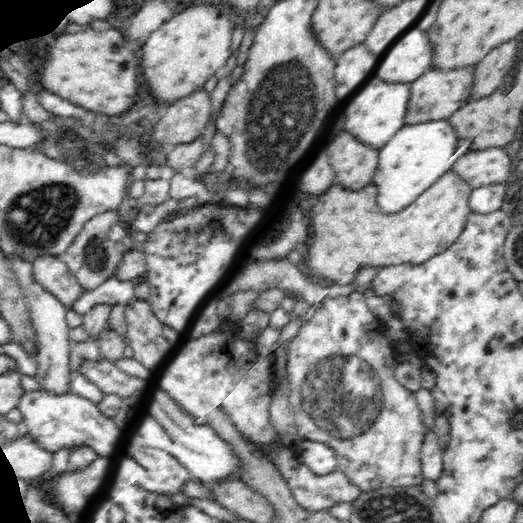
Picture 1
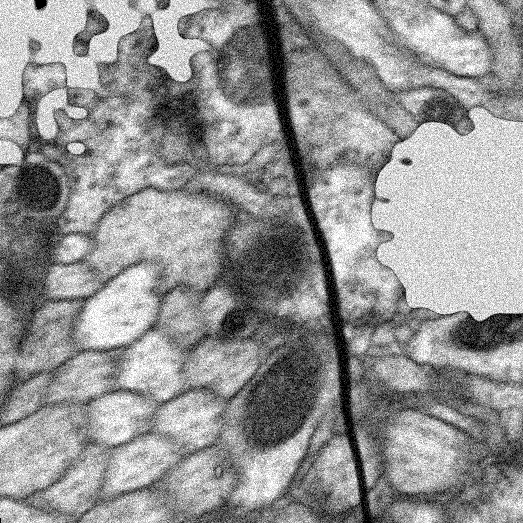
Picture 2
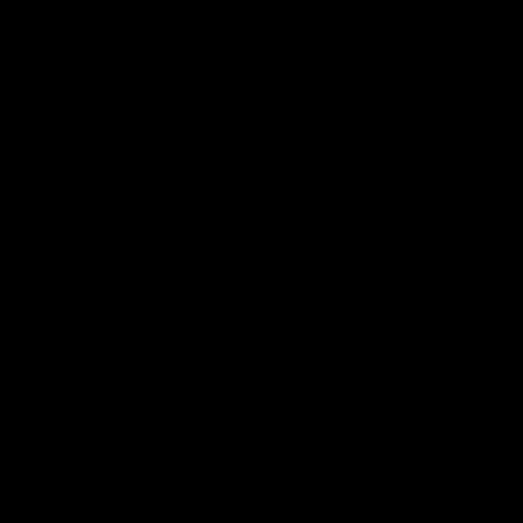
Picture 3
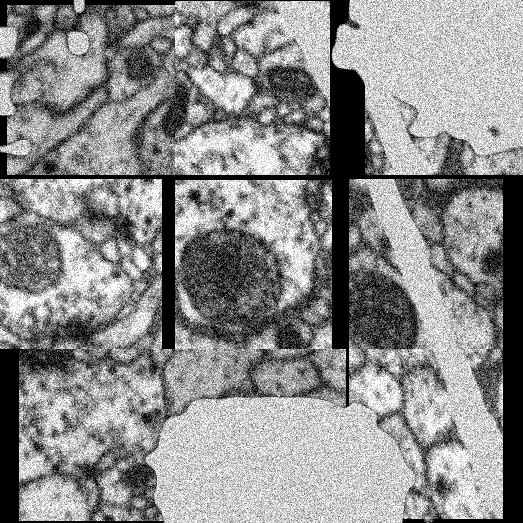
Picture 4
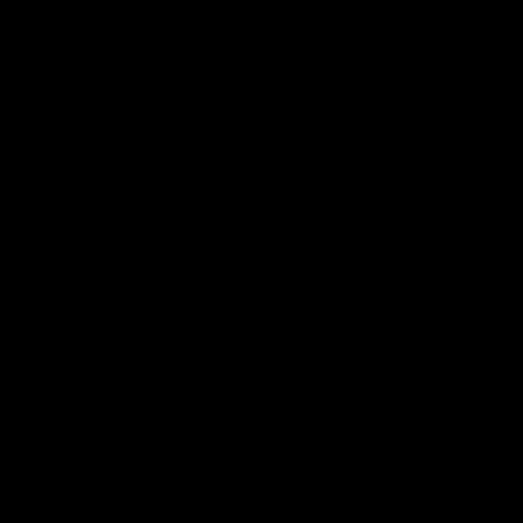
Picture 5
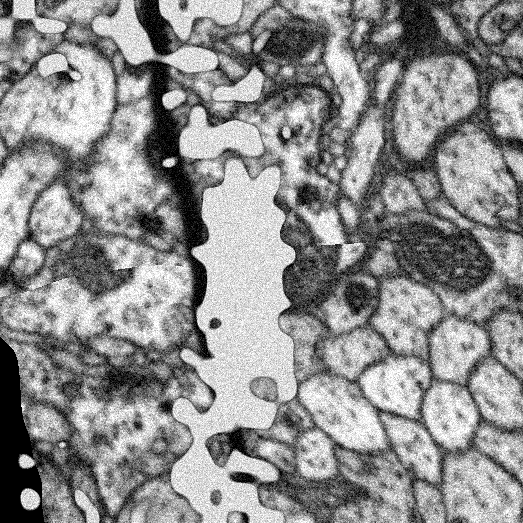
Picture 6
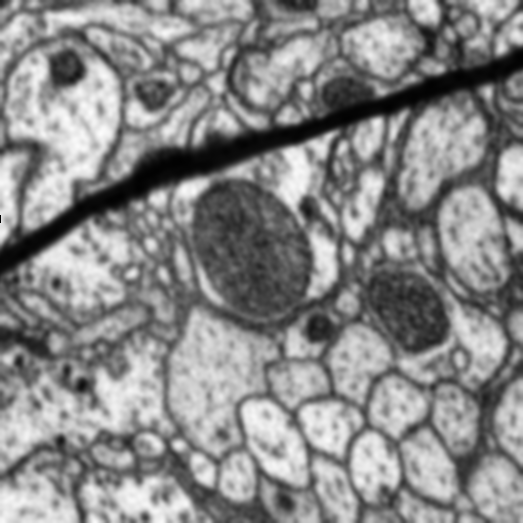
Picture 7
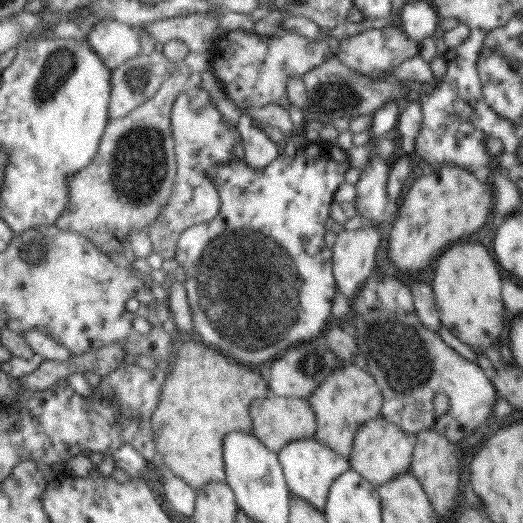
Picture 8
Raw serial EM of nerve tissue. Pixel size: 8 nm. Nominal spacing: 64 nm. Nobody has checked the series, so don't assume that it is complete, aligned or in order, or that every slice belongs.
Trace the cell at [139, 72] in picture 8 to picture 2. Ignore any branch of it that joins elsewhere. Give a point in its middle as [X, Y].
[437, 114]

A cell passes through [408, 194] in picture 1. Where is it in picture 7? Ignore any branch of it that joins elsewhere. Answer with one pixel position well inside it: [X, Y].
[271, 433]

